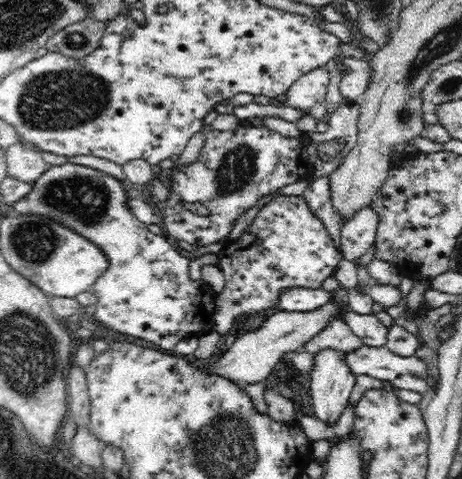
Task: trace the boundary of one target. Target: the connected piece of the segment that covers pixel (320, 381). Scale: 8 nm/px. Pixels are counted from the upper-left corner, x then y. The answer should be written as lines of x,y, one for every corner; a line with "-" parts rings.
326,349
315,354
310,373
310,390
314,417
320,422
335,426
349,404
356,375
344,361
342,351

